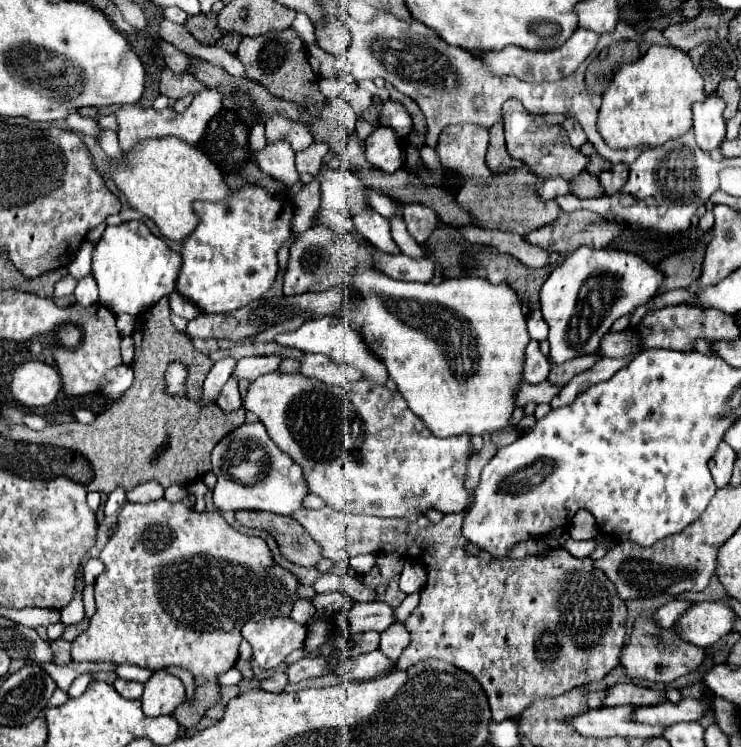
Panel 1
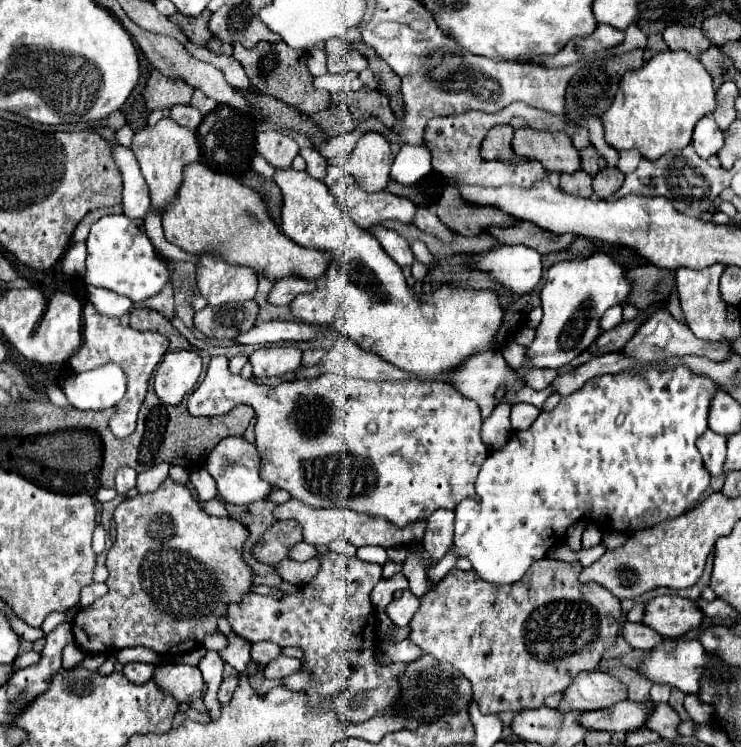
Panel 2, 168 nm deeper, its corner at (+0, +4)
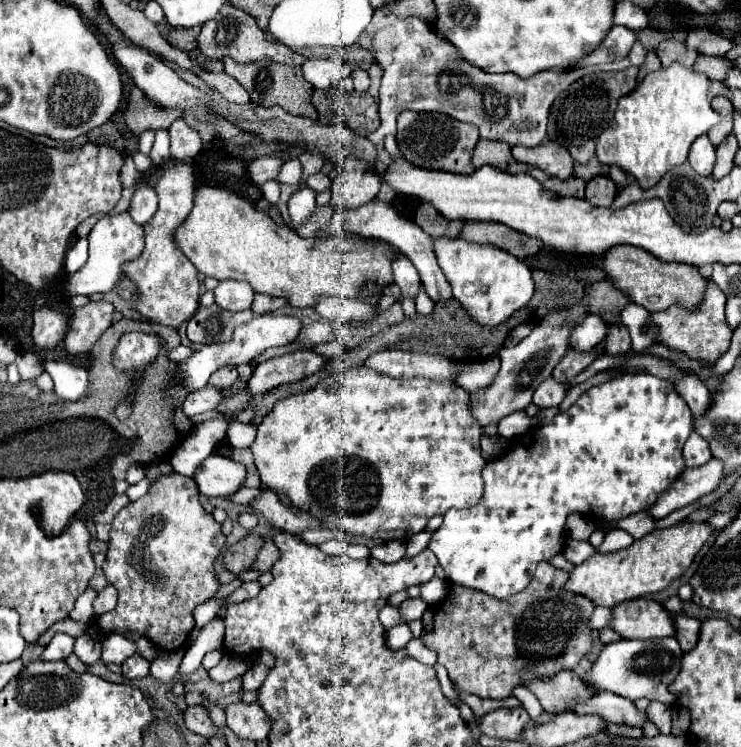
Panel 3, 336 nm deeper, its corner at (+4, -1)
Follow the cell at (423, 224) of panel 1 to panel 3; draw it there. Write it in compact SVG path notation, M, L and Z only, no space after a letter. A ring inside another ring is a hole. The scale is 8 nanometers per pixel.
M434 239L436 259L452 287L452 295L466 307L466 311L482 325L498 325L506 321L514 311L522 309L534 293L534 281L530 267L514 255L500 251L498 247L484 247L468 243L466 239Z

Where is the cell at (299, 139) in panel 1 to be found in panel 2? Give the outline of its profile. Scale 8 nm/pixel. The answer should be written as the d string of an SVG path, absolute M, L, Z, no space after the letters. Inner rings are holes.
M262 132L256 136L256 152L278 170L288 168L298 150L298 144L280 132Z

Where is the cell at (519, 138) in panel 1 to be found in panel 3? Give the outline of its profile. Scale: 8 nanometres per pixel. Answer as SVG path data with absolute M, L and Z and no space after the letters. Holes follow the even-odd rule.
M546 141L538 147L524 147L524 145L514 145L512 147L512 155L516 161L528 163L532 167L540 167L542 171L546 171L550 177L558 177L558 179L568 179L572 175L572 157L568 153L568 149L564 149L558 143Z

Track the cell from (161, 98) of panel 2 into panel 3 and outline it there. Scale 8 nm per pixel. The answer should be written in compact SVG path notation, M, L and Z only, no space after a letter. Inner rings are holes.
M138 87L130 93L128 107L126 107L126 125L134 133L142 133L146 129L168 129L178 117L182 117L182 111L168 111L156 103L152 103Z

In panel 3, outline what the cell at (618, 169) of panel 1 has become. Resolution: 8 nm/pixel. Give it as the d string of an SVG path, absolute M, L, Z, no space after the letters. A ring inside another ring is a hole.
M598 175L586 185L586 201L598 207L610 207L616 197L616 191L616 183L610 177Z

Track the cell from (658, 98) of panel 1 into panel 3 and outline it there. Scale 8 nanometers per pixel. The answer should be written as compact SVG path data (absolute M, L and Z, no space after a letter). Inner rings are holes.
M672 63L672 67L662 67L650 75L644 77L644 81L628 95L624 95L618 103L618 109L614 113L612 123L600 133L596 141L596 157L604 165L616 165L630 173L640 187L652 187L660 177L670 171L676 165L682 165L688 157L688 149L698 139L704 135L712 125L720 121L720 113L712 111L710 107L710 97L708 97L708 79L704 75L680 67L678 63Z

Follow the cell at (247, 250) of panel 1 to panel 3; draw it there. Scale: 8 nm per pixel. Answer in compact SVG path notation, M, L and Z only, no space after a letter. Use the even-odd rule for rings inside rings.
M224 279L224 281L220 281L220 283L216 285L214 297L216 297L216 303L218 303L222 309L242 311L242 309L248 309L248 307L252 305L254 291L252 291L252 287L248 287L248 283L244 283L244 281Z

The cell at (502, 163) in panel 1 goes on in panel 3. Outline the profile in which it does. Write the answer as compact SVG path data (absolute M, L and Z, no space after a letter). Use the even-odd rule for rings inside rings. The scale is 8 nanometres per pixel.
M480 139L476 149L474 149L474 157L472 157L474 167L482 167L482 165L492 165L500 171L506 173L526 173L528 165L518 163L512 153L510 153L510 145L508 143L500 143L500 141L488 141L488 139Z

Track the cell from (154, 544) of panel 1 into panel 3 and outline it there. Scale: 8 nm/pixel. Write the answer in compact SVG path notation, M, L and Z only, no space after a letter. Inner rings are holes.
M178 473L160 477L144 497L134 503L128 503L112 521L110 547L102 571L106 579L118 589L118 605L108 613L98 615L92 627L100 635L140 633L166 653L174 653L186 647L190 631L196 625L194 609L200 603L212 599L220 589L220 581L214 571L214 561L220 555L224 543L226 535L222 533L220 525L212 519L212 515L204 511L198 501L198 487L194 479Z

